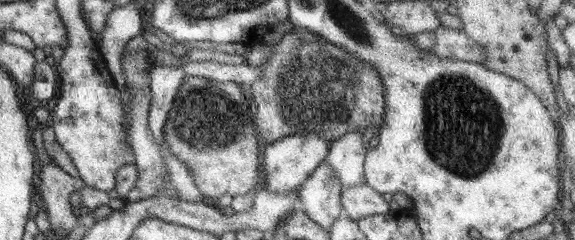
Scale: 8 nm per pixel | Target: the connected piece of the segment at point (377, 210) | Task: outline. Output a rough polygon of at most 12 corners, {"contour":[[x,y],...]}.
{"contour":[[367,182],[342,187],[344,216],[395,212]]}

